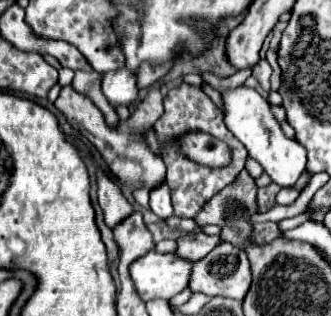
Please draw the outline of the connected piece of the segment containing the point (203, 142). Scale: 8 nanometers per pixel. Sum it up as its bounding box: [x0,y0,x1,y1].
[176,132,232,168]

